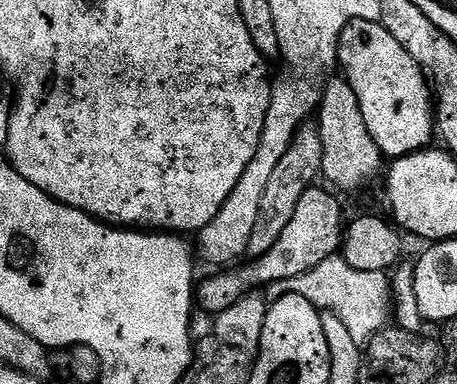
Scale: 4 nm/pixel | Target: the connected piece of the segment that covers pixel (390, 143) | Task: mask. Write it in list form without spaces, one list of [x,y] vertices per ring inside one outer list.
[[[351,19],[337,44],[339,69],[359,99],[363,123],[386,158],[418,153],[435,137],[435,98],[421,68],[377,19]]]

